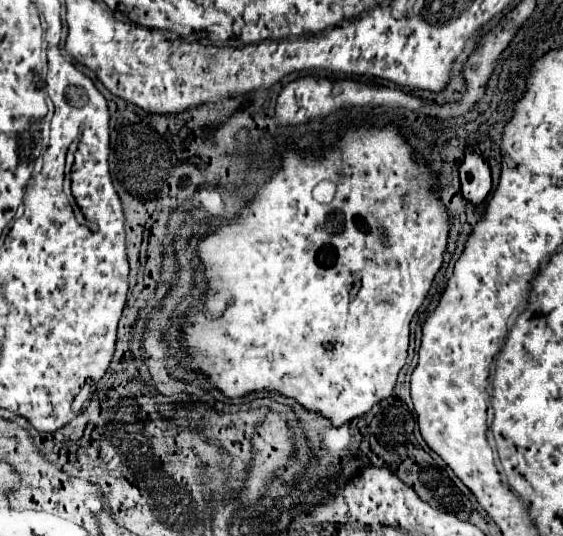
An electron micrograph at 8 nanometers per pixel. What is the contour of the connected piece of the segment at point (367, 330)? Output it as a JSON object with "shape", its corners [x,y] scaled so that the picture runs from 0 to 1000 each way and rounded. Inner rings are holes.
{"shape":[[[705,231],[627,235],[606,256],[606,267],[599,278],[577,285],[570,297],[556,297],[549,289],[528,289],[520,282],[510,282],[503,289],[503,312],[496,323],[488,323],[464,353],[439,394],[446,405],[425,409],[417,420],[416,410],[391,418],[380,429],[369,431],[353,453],[353,476],[364,494],[364,513],[371,521],[371,550],[364,569],[353,569],[343,591],[336,595],[336,606],[325,614],[325,644],[332,647],[332,659],[343,662],[336,681],[343,688],[364,692],[378,718],[400,737],[400,741],[432,741],[449,729],[481,726],[496,729],[510,741],[520,741],[528,752],[535,752],[549,767],[563,767],[591,785],[595,797],[648,774],[663,756],[687,744],[698,733],[705,696],[716,688],[723,674],[723,647],[726,647],[726,621],[730,621],[730,595],[741,584],[741,576],[751,569],[751,562],[762,550],[769,517],[783,502],[787,491],[787,468],[794,457],[794,397],[776,364],[766,356],[769,334],[762,326],[762,315],[748,304],[741,304],[730,289],[730,274],[719,267],[718,252]],[[584,334],[599,341],[599,360],[588,379],[563,379],[552,364],[556,349]]]}

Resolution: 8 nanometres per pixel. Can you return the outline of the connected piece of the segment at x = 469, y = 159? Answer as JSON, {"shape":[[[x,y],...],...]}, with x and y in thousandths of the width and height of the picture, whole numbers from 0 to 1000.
{"shape":[[[829,282],[815,312],[819,326],[819,360],[829,379],[851,386],[872,356],[872,323],[869,308],[847,282]]]}

